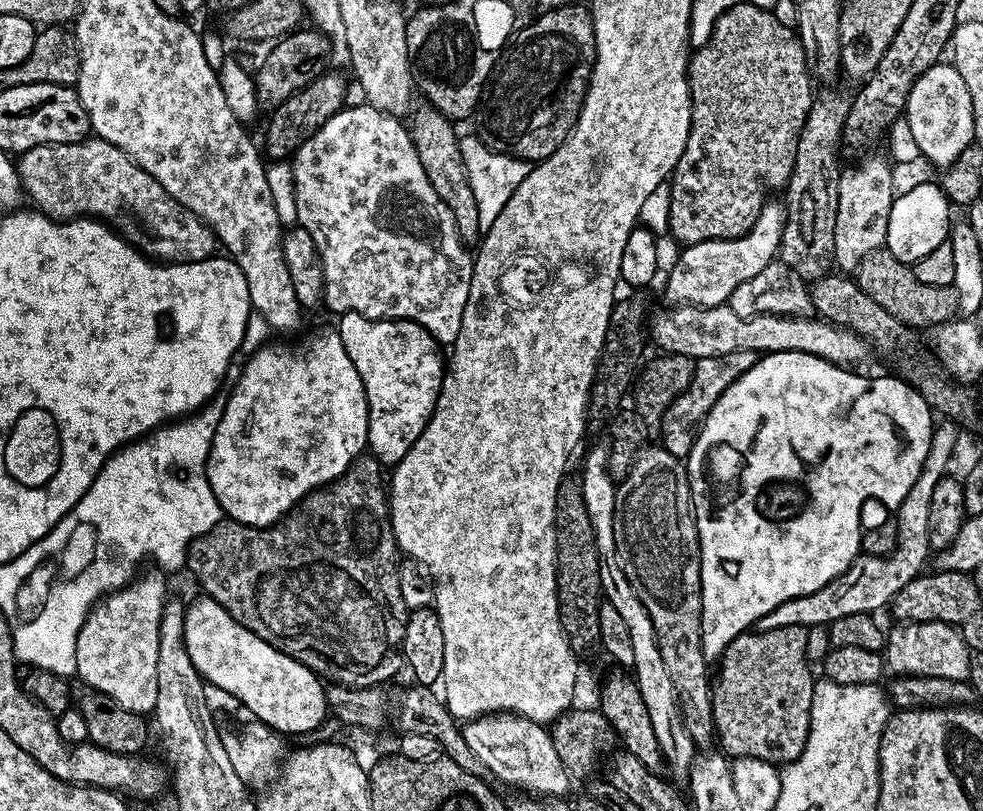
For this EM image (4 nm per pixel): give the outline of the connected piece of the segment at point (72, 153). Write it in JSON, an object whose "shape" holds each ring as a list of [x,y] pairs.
{"shape":[[[89,138],[87,140],[79,140],[73,144],[39,144],[30,150],[19,153],[18,159],[15,161],[16,172],[20,176],[20,183],[23,184],[24,190],[29,201],[33,200],[35,207],[44,215],[50,217],[51,220],[79,220],[81,218],[91,218],[93,220],[103,220],[109,228],[120,233],[132,247],[137,248],[139,252],[143,252],[145,256],[156,262],[167,262],[169,264],[189,264],[190,262],[202,262],[210,260],[218,252],[218,241],[214,230],[202,218],[198,218],[198,214],[194,214],[186,206],[182,206],[182,202],[178,202],[171,194],[161,186],[156,179],[150,174],[146,174],[146,170],[142,170],[136,163],[127,156],[122,150],[118,150],[118,146],[114,146],[110,142],[99,138]]]}

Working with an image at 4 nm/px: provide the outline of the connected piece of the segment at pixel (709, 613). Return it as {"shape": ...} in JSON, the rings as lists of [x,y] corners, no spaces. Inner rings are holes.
{"shape":[[[770,352],[770,353],[767,353],[767,354],[764,354],[764,355],[761,355],[761,356],[760,356],[760,357],[759,357],[759,359],[757,359],[757,361],[756,361],[756,364],[755,364],[755,365],[754,365],[754,366],[750,366],[750,370],[746,370],[746,374],[742,374],[742,378],[738,378],[738,382],[734,382],[734,383],[733,383],[733,384],[732,384],[732,385],[731,385],[731,386],[730,386],[730,387],[729,387],[729,388],[728,388],[728,389],[726,389],[726,390],[725,390],[725,391],[724,391],[724,393],[723,393],[723,394],[722,394],[722,398],[718,398],[718,402],[714,402],[714,406],[713,406],[713,407],[712,407],[712,409],[710,409],[710,411],[709,411],[709,412],[708,412],[708,416],[707,416],[707,417],[706,417],[706,418],[705,418],[705,419],[704,419],[704,421],[702,421],[702,423],[701,423],[701,424],[700,424],[700,425],[699,425],[699,428],[698,428],[698,431],[697,431],[697,432],[696,432],[696,441],[695,441],[695,442],[694,442],[694,446],[693,446],[693,447],[692,447],[692,449],[691,449],[691,450],[690,450],[690,454],[689,454],[689,455],[688,455],[688,459],[687,459],[687,461],[686,461],[686,467],[687,467],[687,469],[688,469],[688,481],[689,481],[689,482],[690,482],[690,486],[691,486],[691,487],[692,487],[692,506],[693,506],[693,508],[695,508],[695,509],[696,509],[696,529],[697,529],[697,530],[698,530],[698,538],[699,538],[699,539],[700,539],[700,581],[701,581],[701,582],[702,582],[702,654],[703,654],[703,655],[704,655],[704,659],[705,659],[705,660],[707,660],[707,661],[709,661],[709,662],[716,662],[716,661],[719,661],[719,659],[720,659],[720,656],[721,656],[721,654],[722,654],[722,653],[723,653],[723,652],[724,652],[724,651],[725,651],[725,650],[726,650],[726,646],[730,646],[730,642],[734,642],[734,638],[738,638],[738,637],[739,637],[739,636],[740,636],[740,635],[742,635],[742,634],[743,634],[743,632],[746,632],[746,631],[749,631],[749,629],[751,629],[751,628],[752,628],[752,627],[753,627],[753,626],[755,626],[755,625],[756,625],[756,623],[758,623],[758,622],[759,622],[759,620],[761,620],[761,619],[762,619],[762,617],[764,617],[764,616],[765,616],[765,615],[766,615],[766,614],[770,614],[770,610],[774,610],[774,606],[782,606],[782,602],[790,602],[790,598],[798,598],[798,597],[799,597],[799,596],[805,596],[805,595],[806,595],[806,594],[814,594],[814,590],[822,590],[822,586],[826,586],[826,585],[827,585],[827,584],[828,584],[828,583],[829,583],[829,582],[830,582],[830,581],[831,581],[831,580],[833,580],[833,579],[834,579],[834,578],[838,578],[838,574],[842,574],[842,573],[843,573],[843,572],[845,572],[845,571],[846,571],[846,569],[847,569],[847,568],[848,568],[848,567],[849,567],[849,566],[850,566],[850,565],[852,565],[852,563],[854,563],[854,561],[855,561],[855,560],[856,560],[856,558],[857,558],[857,556],[859,556],[859,555],[861,555],[861,552],[862,552],[862,549],[861,549],[861,546],[860,546],[860,537],[861,537],[861,535],[862,535],[862,529],[860,529],[860,511],[862,511],[862,510],[863,510],[863,508],[864,508],[864,503],[866,503],[866,502],[867,502],[867,500],[868,500],[868,499],[870,499],[870,498],[871,498],[871,496],[873,496],[873,498],[874,498],[874,499],[876,499],[876,500],[881,500],[881,502],[882,502],[882,503],[884,503],[884,504],[889,504],[889,506],[890,506],[890,507],[892,507],[892,510],[896,510],[896,509],[899,509],[899,507],[900,507],[900,504],[901,504],[901,503],[902,503],[902,501],[904,501],[904,499],[905,499],[905,498],[906,498],[906,494],[907,494],[907,493],[908,493],[908,491],[909,491],[909,490],[910,490],[910,489],[911,489],[911,488],[912,488],[912,484],[913,484],[913,483],[914,483],[914,482],[918,482],[918,474],[922,474],[922,466],[923,466],[923,465],[924,465],[924,463],[925,463],[925,462],[926,462],[926,458],[920,458],[920,454],[918,454],[918,460],[914,460],[914,452],[906,452],[906,454],[904,454],[904,448],[900,448],[900,454],[896,454],[896,446],[894,446],[894,448],[892,448],[892,434],[894,434],[894,432],[898,432],[898,430],[933,430],[933,427],[934,427],[934,419],[933,419],[933,420],[932,420],[932,416],[933,416],[933,417],[934,417],[934,412],[933,412],[933,409],[931,409],[931,408],[929,408],[929,407],[928,407],[928,403],[927,403],[927,402],[926,402],[926,401],[925,401],[925,400],[924,400],[924,399],[923,399],[923,398],[922,398],[922,394],[921,394],[921,393],[920,393],[920,392],[919,392],[919,391],[918,391],[918,389],[917,389],[917,388],[913,388],[913,387],[912,387],[912,385],[911,385],[911,384],[909,384],[909,383],[908,383],[908,381],[907,381],[907,380],[905,380],[905,379],[903,379],[903,378],[901,378],[901,377],[900,377],[900,376],[899,376],[899,375],[896,375],[896,376],[876,376],[876,377],[874,377],[874,378],[873,378],[873,380],[871,380],[871,378],[870,378],[870,377],[868,377],[868,376],[859,376],[859,374],[858,374],[858,373],[856,373],[856,370],[849,370],[849,369],[848,369],[848,368],[847,368],[847,367],[844,367],[844,366],[841,366],[841,365],[838,365],[838,364],[832,364],[832,363],[830,363],[830,361],[828,361],[828,360],[823,360],[823,359],[822,359],[822,358],[818,358],[818,357],[817,357],[817,356],[815,356],[815,355],[814,355],[814,354],[806,354],[806,353],[805,353],[805,352]],[[898,456],[906,456],[906,462],[904,462],[904,466],[900,466],[900,458],[898,458]]]}

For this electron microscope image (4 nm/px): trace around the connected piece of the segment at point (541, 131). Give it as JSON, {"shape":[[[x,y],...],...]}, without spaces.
{"shape":[[[569,2],[561,8],[549,8],[541,11],[529,24],[519,29],[504,45],[504,51],[496,60],[496,64],[492,67],[492,74],[487,82],[484,83],[484,89],[480,95],[480,106],[474,113],[474,121],[476,120],[475,131],[478,137],[486,147],[493,152],[500,152],[506,156],[516,156],[518,159],[529,162],[539,162],[545,160],[550,154],[554,154],[554,150],[558,150],[558,146],[572,132],[572,127],[576,124],[576,119],[580,113],[580,104],[584,101],[584,92],[588,89],[588,80],[592,77],[592,64],[596,61],[596,39],[594,38],[594,26],[592,25],[592,13],[587,7],[584,8],[576,2]]]}

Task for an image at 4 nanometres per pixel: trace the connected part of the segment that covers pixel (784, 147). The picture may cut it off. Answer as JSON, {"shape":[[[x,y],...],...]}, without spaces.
{"shape":[[[742,2],[738,6],[726,10],[718,18],[712,31],[712,37],[702,47],[695,49],[688,61],[688,85],[692,95],[692,125],[690,126],[690,138],[686,142],[686,150],[680,161],[676,163],[676,170],[670,177],[672,201],[670,202],[670,222],[668,223],[670,236],[673,236],[680,246],[697,244],[707,240],[732,240],[737,234],[748,231],[769,199],[768,192],[774,191],[775,188],[783,189],[787,185],[794,166],[794,154],[798,146],[800,131],[806,122],[808,111],[814,99],[812,84],[814,85],[814,80],[810,75],[808,59],[802,50],[799,36],[789,25],[784,23],[775,11],[759,8],[750,2]]]}

